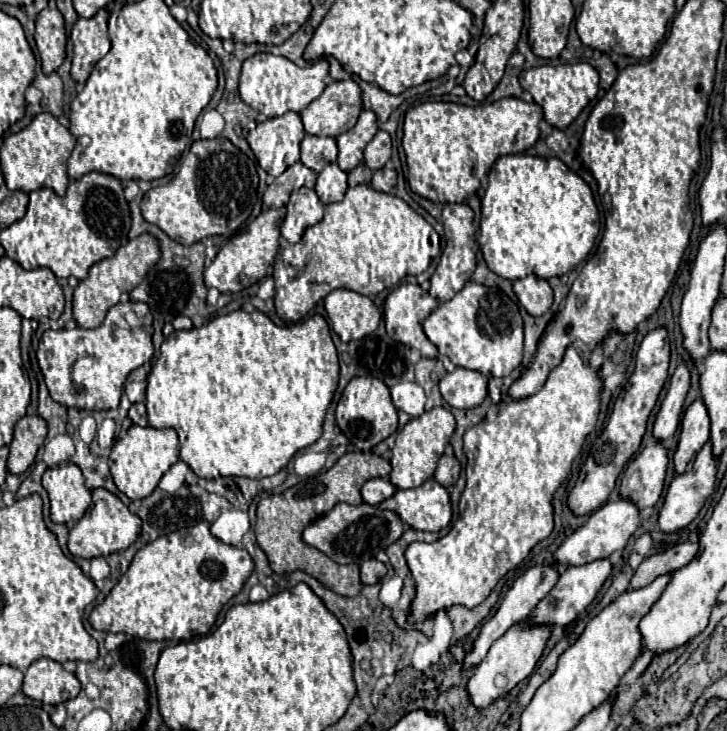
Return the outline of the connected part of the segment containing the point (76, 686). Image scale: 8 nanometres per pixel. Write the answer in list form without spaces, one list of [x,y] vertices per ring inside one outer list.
[[[48,657],[36,659],[24,673],[22,691],[26,697],[46,705],[60,705],[74,699],[82,685],[74,673],[68,673],[58,661]]]

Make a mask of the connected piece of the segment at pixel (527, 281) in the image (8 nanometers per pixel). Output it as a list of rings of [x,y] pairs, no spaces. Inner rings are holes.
[[[536,275],[516,279],[514,281],[514,293],[518,295],[518,301],[522,303],[522,307],[534,317],[544,315],[554,303],[554,291],[550,293],[548,281],[540,279]],[[550,297],[552,297],[552,301],[550,301]]]

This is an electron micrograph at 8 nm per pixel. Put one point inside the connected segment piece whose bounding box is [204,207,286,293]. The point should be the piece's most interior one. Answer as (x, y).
(244, 259)

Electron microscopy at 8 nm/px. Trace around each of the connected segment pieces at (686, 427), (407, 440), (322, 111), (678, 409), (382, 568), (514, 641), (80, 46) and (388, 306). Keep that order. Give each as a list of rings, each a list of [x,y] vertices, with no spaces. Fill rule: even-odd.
[[[696,399],[682,417],[680,439],[674,451],[674,475],[682,475],[688,463],[698,455],[698,451],[710,439],[710,417],[700,399]]]
[[[434,407],[426,413],[422,413],[420,417],[410,419],[404,425],[404,429],[396,435],[396,445],[392,449],[392,459],[390,459],[390,463],[392,463],[390,481],[398,489],[410,489],[410,487],[420,487],[426,479],[430,479],[436,471],[438,459],[442,457],[454,429],[456,429],[454,415],[444,407]]]
[[[352,79],[330,83],[324,93],[300,111],[306,133],[338,137],[352,129],[362,111],[360,85]]]
[[[682,363],[682,365],[678,365],[676,373],[672,375],[666,397],[662,399],[660,409],[656,413],[654,427],[652,427],[652,437],[656,441],[666,441],[676,433],[688,389],[690,389],[690,373],[688,373],[686,365]]]
[[[368,559],[360,565],[360,577],[362,577],[362,583],[364,585],[374,585],[378,583],[384,575],[386,575],[386,565],[380,563],[378,559]]]
[[[520,623],[520,625],[512,627],[504,637],[500,637],[490,647],[488,655],[484,657],[484,661],[474,669],[474,673],[472,673],[472,677],[470,677],[470,681],[466,685],[470,703],[474,707],[478,707],[478,709],[484,709],[492,701],[504,697],[522,679],[526,679],[534,671],[534,667],[536,667],[536,663],[538,663],[538,659],[540,659],[540,655],[544,651],[544,647],[546,647],[546,641],[550,637],[550,631],[552,631],[550,627],[538,627],[538,625],[536,627],[528,627],[528,623]],[[502,679],[506,683],[504,689],[502,689]]]
[[[100,9],[90,19],[78,19],[72,29],[72,43],[74,43],[74,59],[72,59],[72,79],[76,83],[86,83],[94,65],[110,51],[110,39],[106,33],[108,13]]]
[[[402,283],[398,285],[396,289],[392,289],[384,301],[384,321],[386,321],[386,331],[392,339],[408,345],[408,347],[414,347],[422,353],[422,357],[428,357],[428,359],[434,359],[438,357],[438,349],[434,343],[430,343],[430,339],[424,335],[422,331],[422,323],[424,319],[438,307],[438,301],[424,289],[420,289],[420,285],[414,285],[414,283]]]

